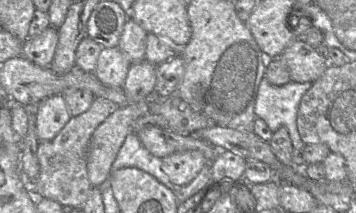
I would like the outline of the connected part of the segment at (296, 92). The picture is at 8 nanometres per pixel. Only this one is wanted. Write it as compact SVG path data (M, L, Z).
M265 76L262 78L256 95L254 113L257 118L262 119L274 133L280 127L287 128L293 148L304 148L298 129L297 129L297 112L302 96L311 88L312 82L292 82L281 86L272 85Z

